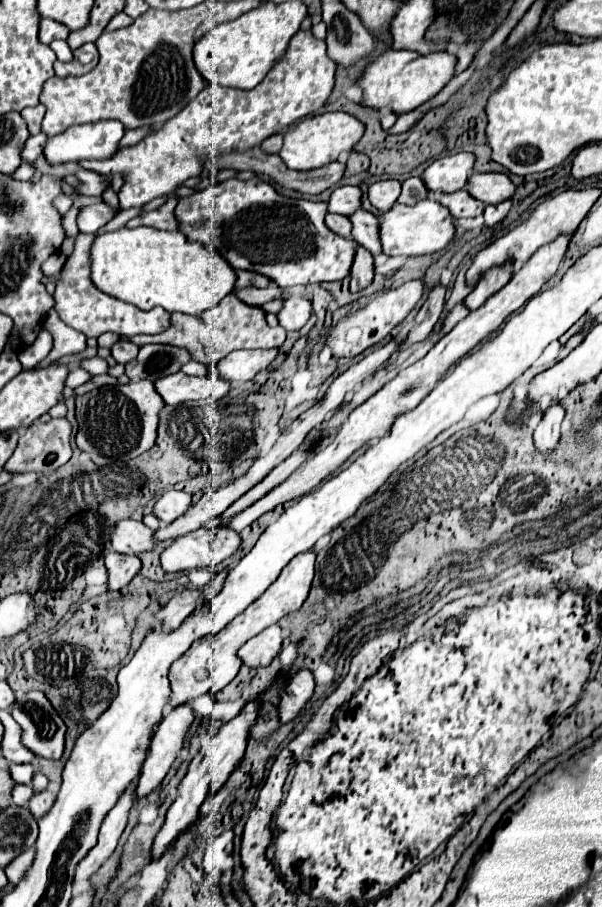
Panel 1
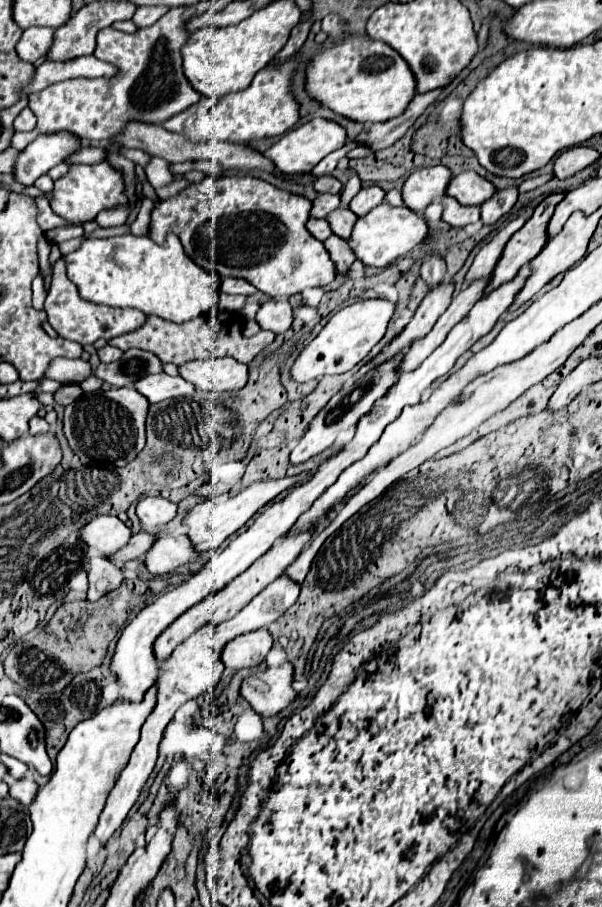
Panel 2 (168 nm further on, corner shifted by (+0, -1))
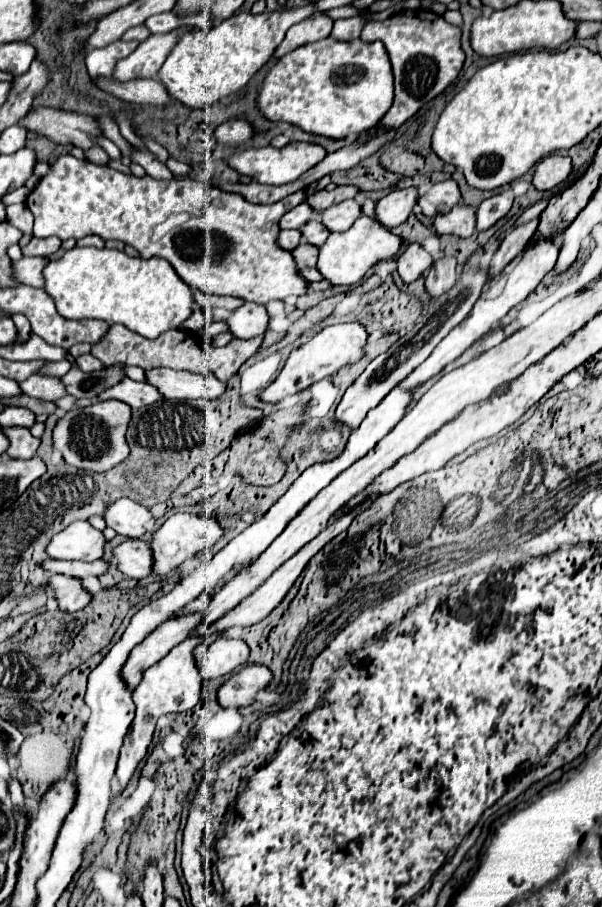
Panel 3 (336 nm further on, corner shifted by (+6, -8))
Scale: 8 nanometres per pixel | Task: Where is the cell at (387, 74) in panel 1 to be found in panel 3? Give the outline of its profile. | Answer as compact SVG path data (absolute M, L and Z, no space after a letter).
M332 36L304 44L280 58L266 74L256 106L272 122L288 122L312 136L350 140L374 128L392 106L394 76L380 42L340 42Z

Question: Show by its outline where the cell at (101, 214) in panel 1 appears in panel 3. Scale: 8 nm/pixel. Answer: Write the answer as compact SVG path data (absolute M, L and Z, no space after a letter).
M32 238L28 242L28 246L22 248L24 256L50 256L60 248L60 240L58 238Z

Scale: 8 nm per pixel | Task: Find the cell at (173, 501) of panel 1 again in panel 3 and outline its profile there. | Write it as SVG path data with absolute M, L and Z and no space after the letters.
M120 498L112 502L104 510L102 518L108 528L116 530L116 534L124 538L142 538L154 524L150 510L130 498Z

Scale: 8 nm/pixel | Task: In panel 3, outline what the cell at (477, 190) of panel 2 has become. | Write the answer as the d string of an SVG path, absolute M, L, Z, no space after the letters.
M454 180L438 182L426 194L418 196L418 206L422 208L422 214L430 218L448 212L458 202L462 202L462 198L460 198L458 184Z

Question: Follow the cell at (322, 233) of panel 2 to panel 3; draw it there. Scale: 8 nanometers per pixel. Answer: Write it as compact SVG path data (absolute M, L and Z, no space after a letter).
M282 230L282 232L278 234L276 244L278 244L282 250L294 250L294 248L300 244L300 240L302 240L302 236L300 236L298 230Z

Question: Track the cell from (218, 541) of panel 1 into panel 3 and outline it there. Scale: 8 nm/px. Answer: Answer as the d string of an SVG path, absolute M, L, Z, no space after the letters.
M126 540L112 550L112 564L126 578L146 578L152 574L152 552L144 540Z

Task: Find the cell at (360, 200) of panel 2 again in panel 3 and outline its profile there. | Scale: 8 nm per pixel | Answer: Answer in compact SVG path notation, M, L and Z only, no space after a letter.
M344 200L320 212L320 222L324 222L324 226L330 232L344 232L354 224L358 216L360 216L360 204L356 200Z

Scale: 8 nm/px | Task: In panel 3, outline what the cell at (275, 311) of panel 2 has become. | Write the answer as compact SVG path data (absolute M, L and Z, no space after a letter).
M244 302L238 310L234 310L226 320L228 332L234 338L254 338L266 332L268 326L268 312L264 306L256 302Z

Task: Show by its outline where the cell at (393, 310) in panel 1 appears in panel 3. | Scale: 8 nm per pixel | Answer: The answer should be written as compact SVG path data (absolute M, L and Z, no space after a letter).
M356 322L336 324L336 326L328 326L328 328L320 330L306 344L302 344L300 348L290 352L290 356L288 356L284 368L280 370L280 374L276 376L276 380L268 388L264 388L258 394L258 398L262 402L278 402L278 400L282 400L286 396L292 396L292 394L296 394L300 390L306 390L314 382L318 382L322 378L328 378L334 372L338 372L340 368L360 360L362 352L364 352L364 346L366 346L366 340L368 340L368 334L366 334L364 326L356 324Z

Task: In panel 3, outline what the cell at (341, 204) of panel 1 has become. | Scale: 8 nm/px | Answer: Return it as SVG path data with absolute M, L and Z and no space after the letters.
M304 202L304 204L296 206L294 210L290 210L288 214L284 214L284 216L280 218L280 228L282 228L282 230L290 230L290 228L296 228L296 230L298 230L298 228L304 226L314 214L316 214L314 208Z

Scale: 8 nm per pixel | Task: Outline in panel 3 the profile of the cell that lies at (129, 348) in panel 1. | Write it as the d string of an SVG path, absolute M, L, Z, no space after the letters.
M84 354L84 356L78 356L76 358L76 366L82 372L94 372L94 370L100 370L102 368L102 362L98 358L94 358L92 354Z

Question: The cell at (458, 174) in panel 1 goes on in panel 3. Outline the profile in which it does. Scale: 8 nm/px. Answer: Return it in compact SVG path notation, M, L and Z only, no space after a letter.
M406 188L406 190L392 190L384 198L376 202L376 214L374 218L388 230L394 226L400 226L406 222L406 218L412 214L412 208L416 206L418 192L416 188Z

